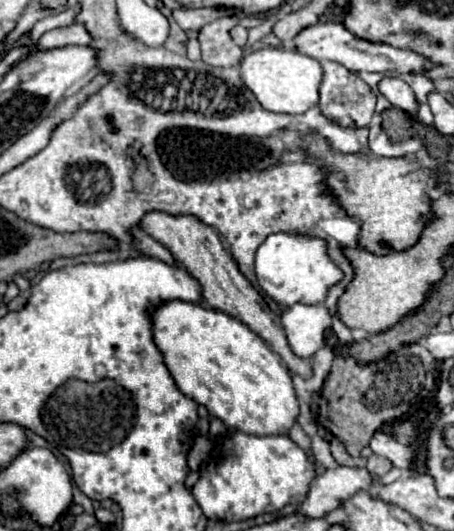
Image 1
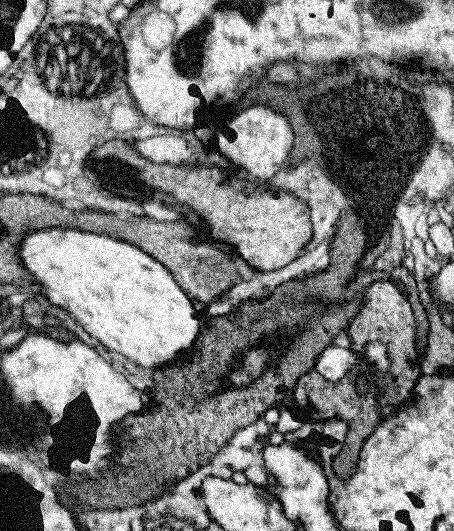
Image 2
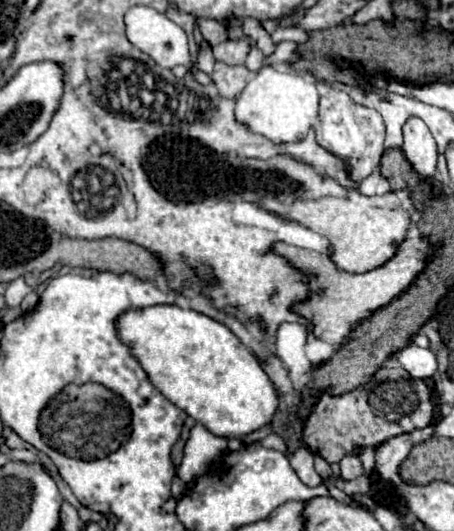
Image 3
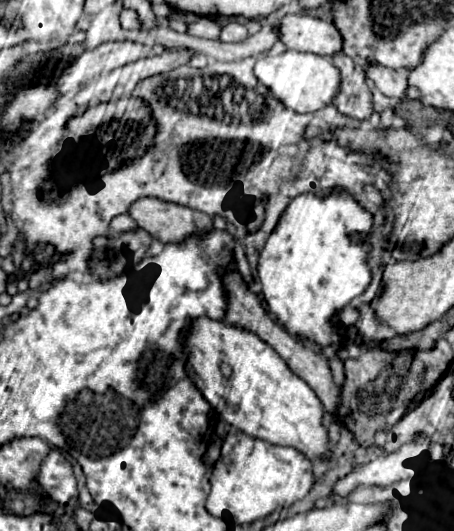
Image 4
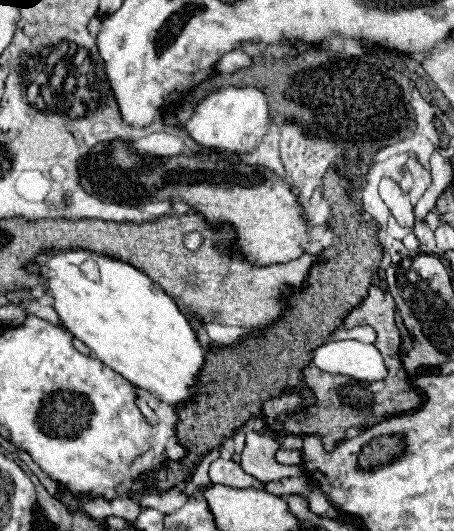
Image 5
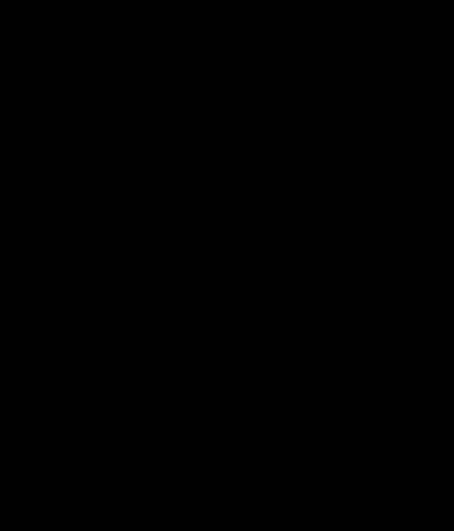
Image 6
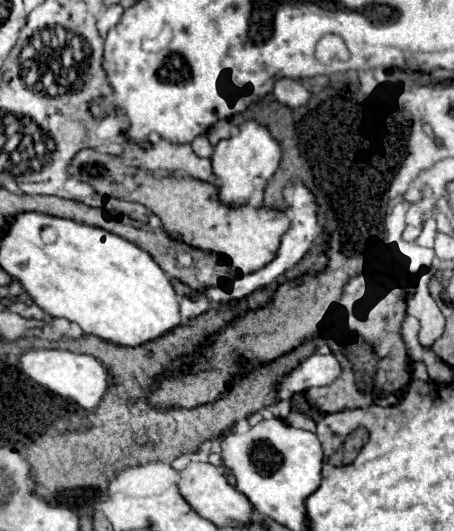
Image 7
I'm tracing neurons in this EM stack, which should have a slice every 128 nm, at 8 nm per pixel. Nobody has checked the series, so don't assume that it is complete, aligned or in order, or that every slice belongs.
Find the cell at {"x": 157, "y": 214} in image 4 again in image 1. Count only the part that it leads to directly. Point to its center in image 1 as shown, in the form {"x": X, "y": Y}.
{"x": 198, "y": 247}

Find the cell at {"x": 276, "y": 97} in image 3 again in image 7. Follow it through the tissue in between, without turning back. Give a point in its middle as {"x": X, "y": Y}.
{"x": 253, "y": 153}

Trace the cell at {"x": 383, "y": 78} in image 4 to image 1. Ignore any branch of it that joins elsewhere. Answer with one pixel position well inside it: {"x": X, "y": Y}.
{"x": 396, "y": 92}

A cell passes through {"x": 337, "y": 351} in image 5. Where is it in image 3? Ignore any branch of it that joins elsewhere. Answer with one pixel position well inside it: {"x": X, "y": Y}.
{"x": 421, "y": 362}

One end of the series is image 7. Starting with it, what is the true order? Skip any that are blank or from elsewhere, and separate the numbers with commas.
7, 2, 5, 3, 1, 4

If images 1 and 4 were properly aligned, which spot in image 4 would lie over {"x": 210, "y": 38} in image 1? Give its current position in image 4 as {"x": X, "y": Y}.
{"x": 212, "y": 42}

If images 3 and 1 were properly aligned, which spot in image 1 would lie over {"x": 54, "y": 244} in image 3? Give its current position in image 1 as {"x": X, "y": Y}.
{"x": 48, "y": 238}

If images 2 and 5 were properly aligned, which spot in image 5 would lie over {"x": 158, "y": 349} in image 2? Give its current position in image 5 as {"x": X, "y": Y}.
{"x": 136, "y": 353}

